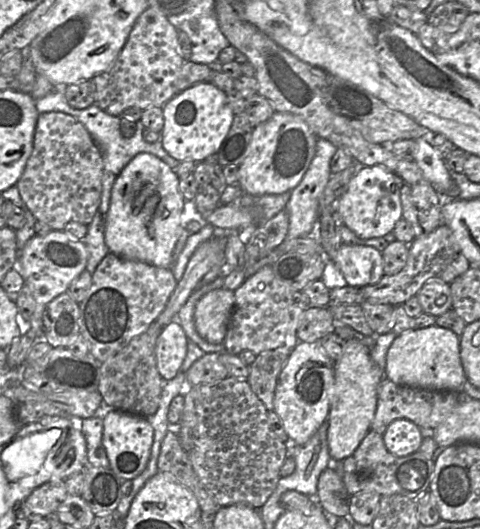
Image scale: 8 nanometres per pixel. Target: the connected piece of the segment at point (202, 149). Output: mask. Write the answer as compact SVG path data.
M198 83L167 101L163 107L164 126L160 141L164 150L179 162L199 163L217 154L235 116L225 93L212 83Z

